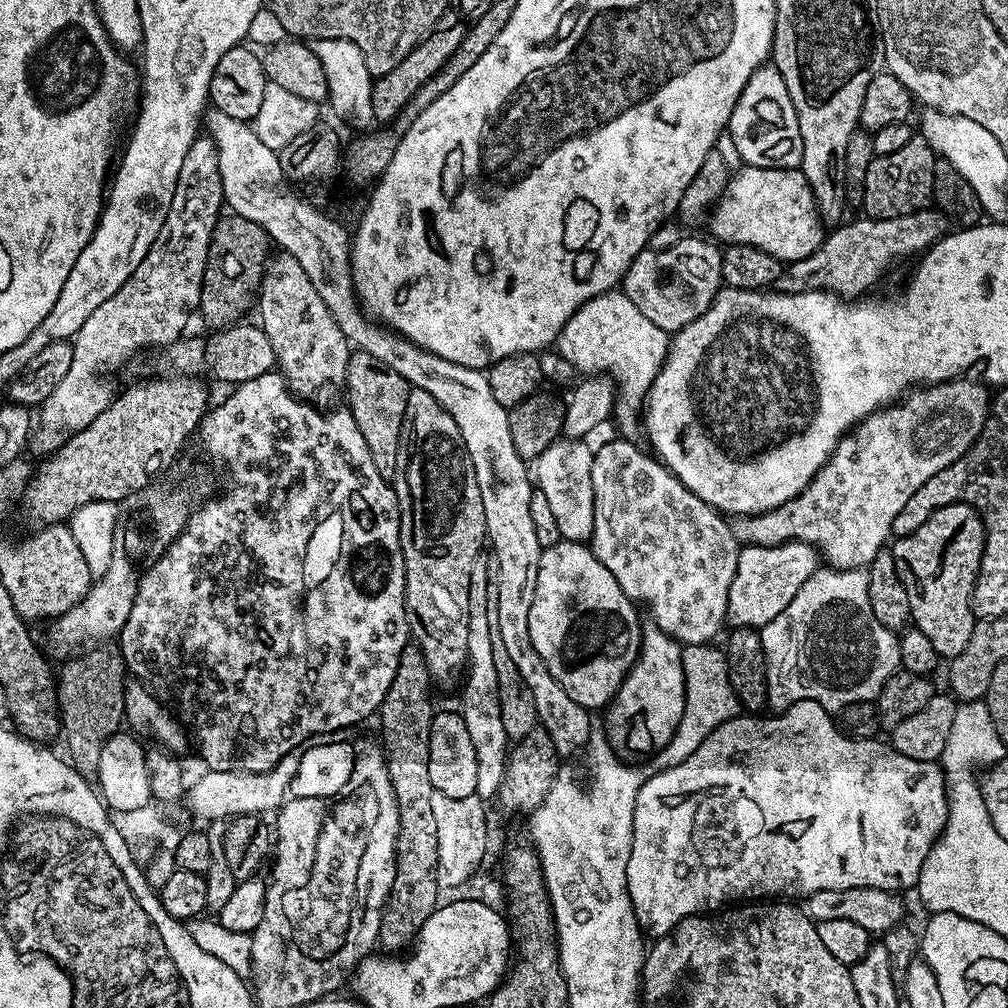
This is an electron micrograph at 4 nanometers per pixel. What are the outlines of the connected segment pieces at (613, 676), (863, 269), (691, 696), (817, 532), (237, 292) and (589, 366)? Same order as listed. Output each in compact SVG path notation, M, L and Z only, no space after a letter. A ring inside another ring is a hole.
M561 538L556 545L541 551L538 562L538 586L534 586L534 603L530 605L530 642L534 642L534 650L538 650L542 662L546 662L546 666L550 670L550 674L554 674L558 686L562 686L562 690L566 690L566 694L570 694L570 698L574 698L574 702L578 702L578 706L589 710L600 707L603 709L616 697L616 692L622 686L626 674L640 656L642 619L640 620L636 611L638 611L637 605L625 594L622 586L618 586L618 578L614 578L614 574L610 574L610 570L606 570L606 566L602 566L602 562L598 562L598 558L592 553L591 547L587 543Z
M932 206L919 208L916 212L902 214L898 218L863 219L852 221L849 219L833 227L825 235L818 250L814 250L814 254L791 261L776 280L775 291L830 292L841 298L863 297L867 293L864 291L895 260L927 252L950 228L948 217Z
M711 643L686 644L682 648L682 666L684 667L684 713L678 730L672 736L672 740L664 748L659 748L651 757L650 763L655 771L661 772L670 766L678 766L718 726L722 726L727 720L733 720L741 711L740 701L737 700L732 683L728 677L728 657L720 652Z
M972 378L950 380L928 387L917 387L915 390L909 391L903 398L897 400L896 403L889 404L887 408L880 408L877 412L871 412L865 420L860 421L859 424L855 425L851 431L837 442L832 456L828 459L828 463L822 465L814 479L801 490L800 495L790 498L790 502L786 502L774 510L763 512L760 516L741 516L733 519L731 521L732 533L736 536L737 544L741 546L747 546L749 544L778 546L790 540L797 540L799 544L812 545L822 557L823 563L827 567L837 570L843 570L845 568L867 568L873 558L889 543L890 537L892 536L892 523L894 522L894 518L898 514L898 510L902 510L902 506L906 506L906 502L910 502L910 498L914 495L914 490L918 490L918 486L922 486L922 482L926 482L931 476L938 474L938 470L946 470L946 466L958 462L958 458L962 458L967 454L972 449L972 445L975 444L976 439L983 433L984 424L988 421L988 413L990 411L990 395L988 396L987 392L989 389L983 383L980 383L981 385L975 384L974 381L968 379Z
M238 214L225 215L213 223L198 309L212 330L226 329L239 323L251 304L253 307L272 249L271 238L262 226Z
M622 290L603 292L587 300L578 311L573 314L562 326L554 348L566 362L570 362L577 373L584 376L602 376L611 378L616 385L616 404L614 407L614 424L621 428L623 435L628 438L635 437L638 432L638 421L642 416L642 409L646 404L648 391L652 388L654 378L660 373L664 359L668 356L669 333L662 330L662 326L654 326L634 302Z

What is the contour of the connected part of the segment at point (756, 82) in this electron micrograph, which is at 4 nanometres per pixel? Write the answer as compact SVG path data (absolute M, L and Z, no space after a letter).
M765 62L760 65L746 82L738 102L728 119L727 132L734 138L734 146L738 146L741 161L747 166L759 168L799 168L802 158L802 138L798 130L798 118L794 110L794 102L790 102L790 90L786 90L786 82L776 65Z

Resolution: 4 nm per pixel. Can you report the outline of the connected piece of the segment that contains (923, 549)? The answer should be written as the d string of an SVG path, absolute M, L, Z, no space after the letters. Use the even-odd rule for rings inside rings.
M951 504L945 508L936 508L914 534L893 539L890 551L894 566L898 566L898 578L906 586L906 595L910 597L911 623L914 628L926 634L940 658L951 658L966 650L970 634L974 630L977 618L972 613L972 591L978 578L980 559L984 553L984 517L977 509L968 504Z

